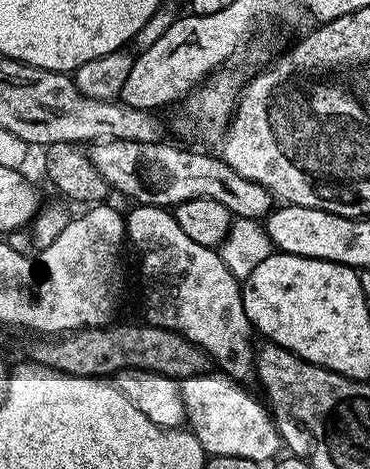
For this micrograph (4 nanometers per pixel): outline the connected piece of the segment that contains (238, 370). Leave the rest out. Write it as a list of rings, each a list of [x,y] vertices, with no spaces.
[[[138,204],[126,211],[126,241],[139,253],[139,274],[143,277],[143,314],[146,325],[160,326],[166,330],[177,332],[185,336],[193,344],[197,344],[205,351],[208,359],[215,362],[220,371],[236,382],[244,384],[252,381],[255,374],[256,347],[251,347],[253,327],[245,316],[243,303],[243,287],[240,279],[225,268],[225,260],[218,249],[197,244],[177,224],[174,213],[162,206],[140,206]]]

